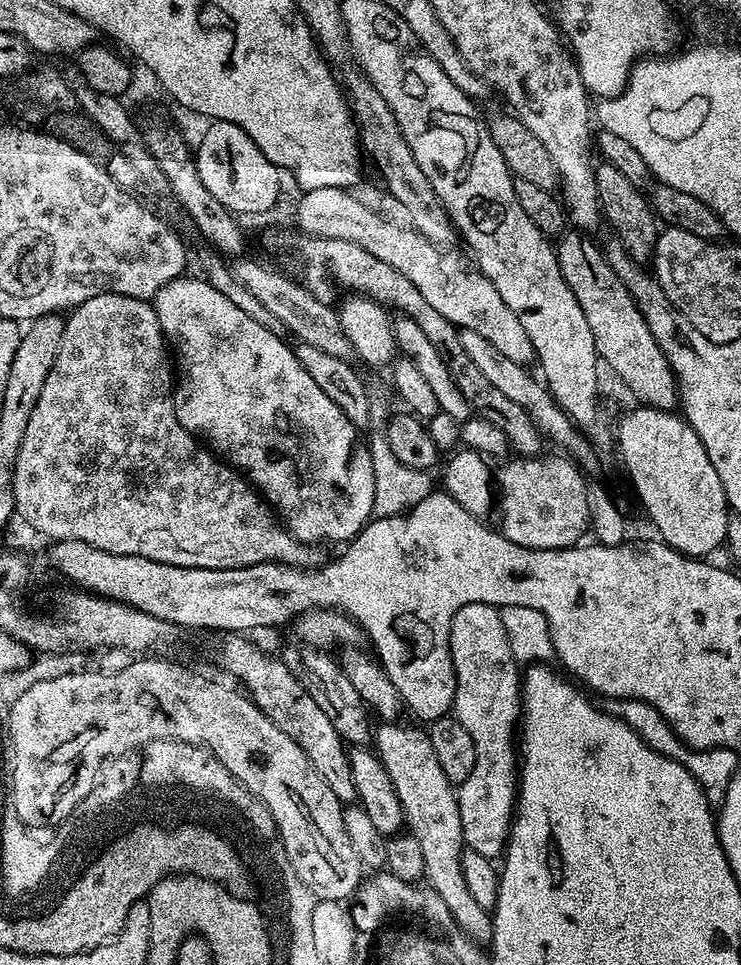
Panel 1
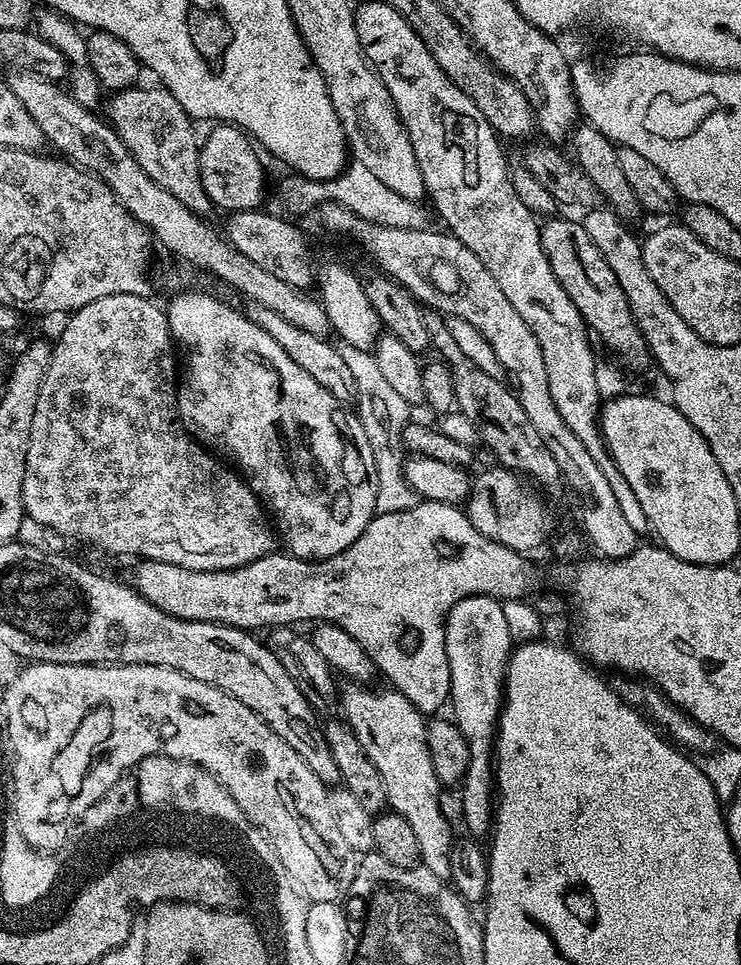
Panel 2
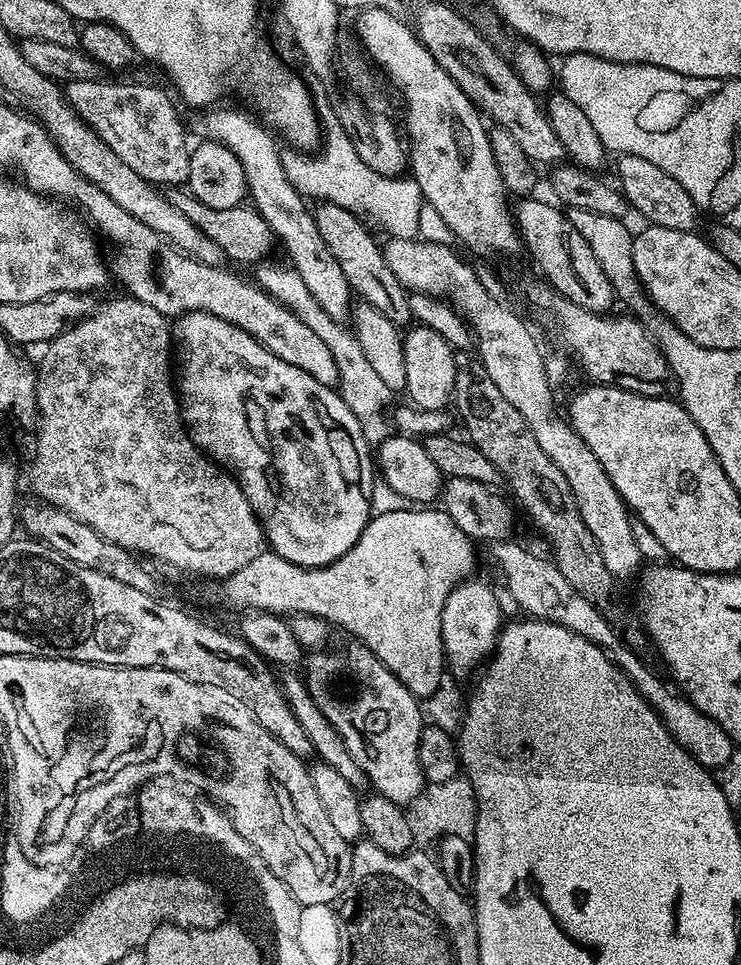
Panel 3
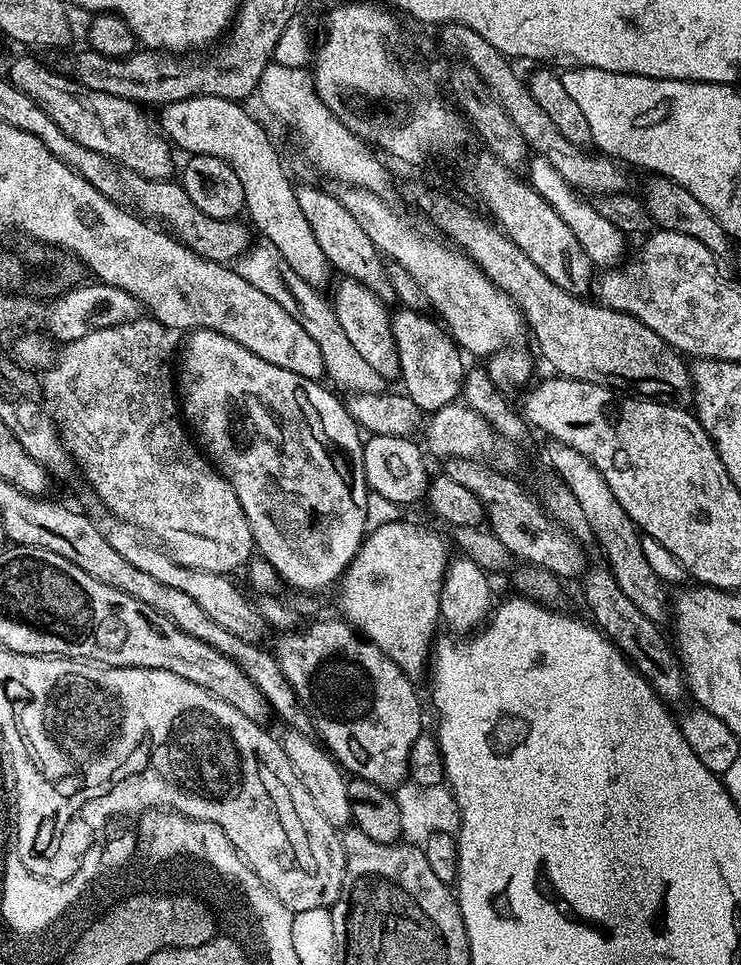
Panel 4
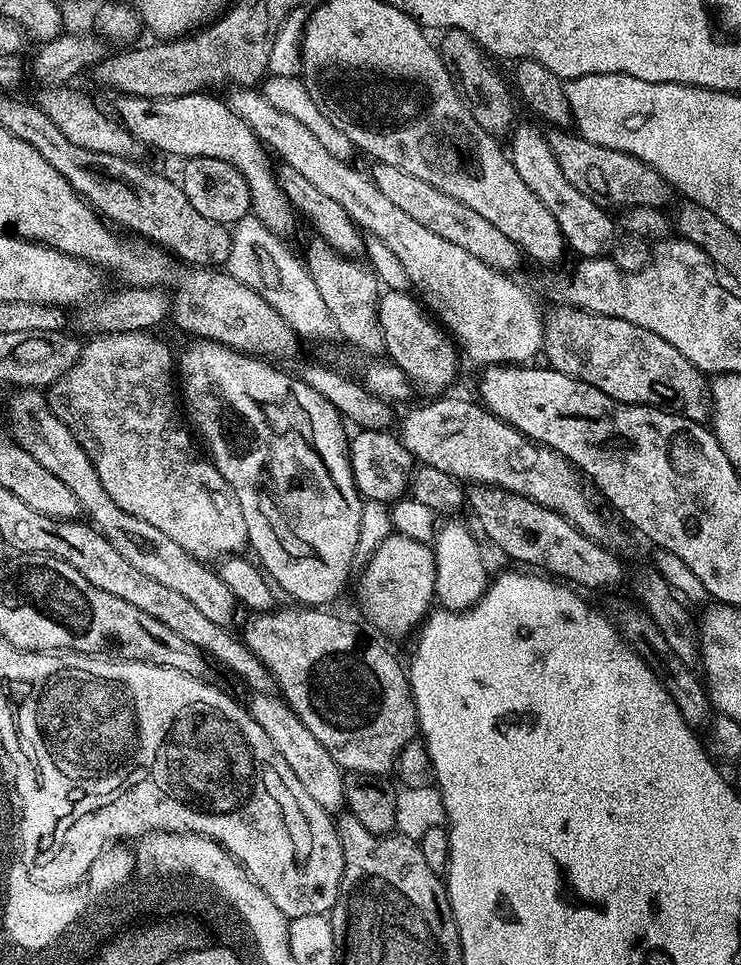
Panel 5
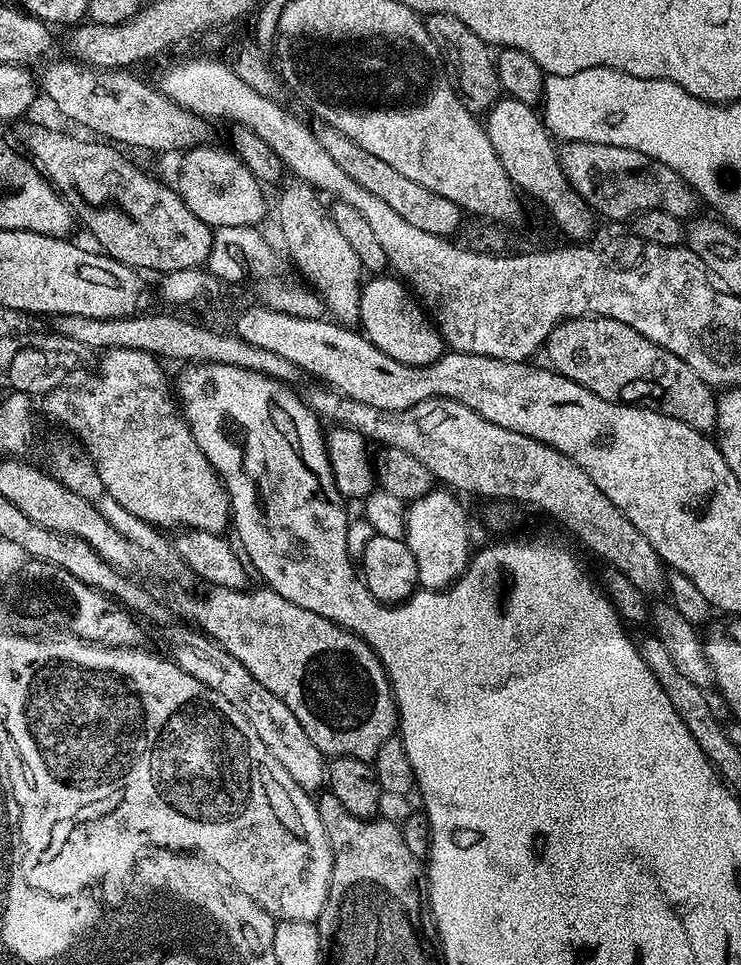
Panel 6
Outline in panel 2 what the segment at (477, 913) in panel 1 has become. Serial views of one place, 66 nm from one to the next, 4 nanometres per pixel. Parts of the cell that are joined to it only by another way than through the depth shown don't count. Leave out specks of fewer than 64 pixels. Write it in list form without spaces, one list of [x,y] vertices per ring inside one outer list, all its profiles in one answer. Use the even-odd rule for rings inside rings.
[[[348,682],[339,689],[338,692],[338,704],[339,707],[344,707],[344,713],[342,713],[343,719],[350,725],[352,728],[353,734],[358,738],[358,742],[362,744],[362,750],[366,750],[366,758],[368,761],[375,766],[378,770],[378,774],[382,778],[384,783],[384,789],[388,795],[387,807],[391,811],[402,814],[402,818],[406,818],[406,822],[410,822],[410,827],[414,829],[414,835],[418,837],[418,850],[420,851],[420,864],[423,867],[430,869],[434,874],[448,878],[451,874],[450,866],[450,856],[452,843],[454,841],[454,834],[452,834],[452,828],[448,825],[448,820],[444,817],[444,812],[440,809],[440,791],[442,791],[442,785],[438,774],[434,772],[434,762],[430,762],[430,750],[426,746],[426,734],[428,733],[428,726],[426,723],[425,713],[418,711],[410,701],[405,698],[402,693],[397,692],[395,688],[391,686],[383,686],[384,688],[368,688],[372,686],[365,686],[360,682]]]

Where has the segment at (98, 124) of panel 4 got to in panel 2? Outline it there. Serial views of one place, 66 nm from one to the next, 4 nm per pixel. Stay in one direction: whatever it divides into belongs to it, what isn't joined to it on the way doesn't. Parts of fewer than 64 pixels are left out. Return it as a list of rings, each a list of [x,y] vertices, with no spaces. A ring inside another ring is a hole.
[[[163,86],[140,87],[124,88],[111,97],[112,101],[109,102],[108,113],[106,113],[108,123],[120,135],[120,141],[126,146],[126,150],[130,150],[130,154],[134,154],[138,166],[142,166],[142,170],[146,170],[146,174],[150,174],[150,178],[154,178],[154,182],[158,182],[158,186],[170,190],[170,194],[174,194],[174,198],[178,198],[178,202],[182,202],[182,206],[186,206],[194,214],[207,217],[209,215],[208,208],[213,207],[213,202],[202,186],[201,145],[198,143],[198,136],[196,140],[195,130],[192,129],[194,127],[192,117],[186,114],[186,110],[182,110],[182,106],[178,106],[178,98],[174,98],[174,94],[170,94],[167,88]]]

